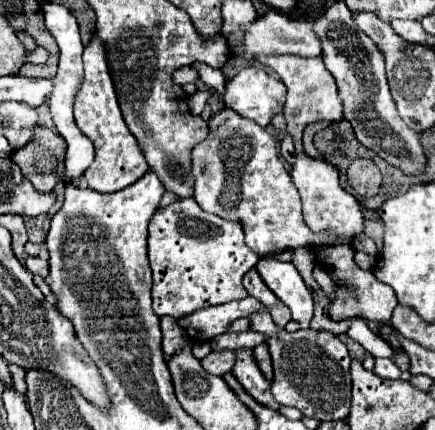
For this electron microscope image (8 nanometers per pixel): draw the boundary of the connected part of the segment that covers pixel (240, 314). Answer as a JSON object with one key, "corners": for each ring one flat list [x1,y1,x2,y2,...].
{"corners":[[248,295,244,300,228,302,222,306,208,306,204,310,198,310,192,316,178,319,178,325,187,330,190,338,195,335,195,339,197,339,200,334,200,338,203,338,204,342,208,341,208,338,214,338,214,336,226,332,226,326,230,322,234,322,236,318,246,318,248,314,253,314,258,310,268,312,268,308,261,302]]}

